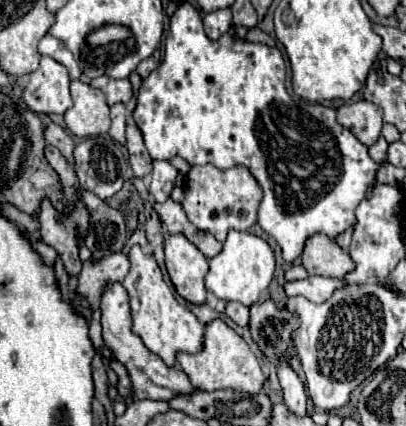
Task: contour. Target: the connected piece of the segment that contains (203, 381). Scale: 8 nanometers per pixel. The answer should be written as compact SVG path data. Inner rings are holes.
M219 318L207 324L203 350L199 354L185 354L185 352L177 354L177 364L189 376L191 384L203 392L215 392L215 390L229 388L235 392L245 392L249 396L255 396L263 390L263 384L267 380L267 376L261 370L259 358L251 352L247 342Z

